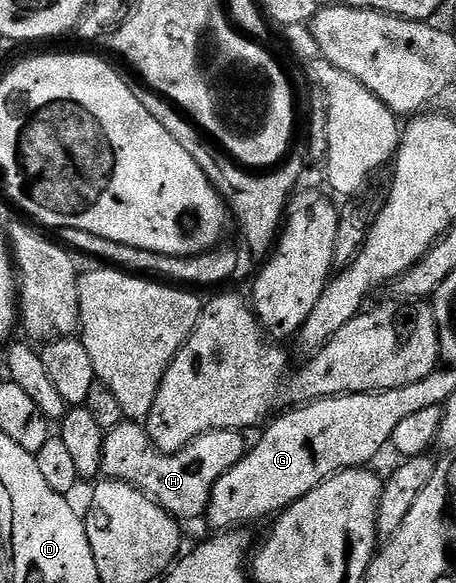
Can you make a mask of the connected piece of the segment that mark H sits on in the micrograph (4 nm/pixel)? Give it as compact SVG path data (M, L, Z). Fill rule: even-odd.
M124 421L106 432L103 440L102 474L108 480L128 483L150 497L161 509L180 521L206 516L211 490L245 454L242 430L210 431L197 436L185 449L165 455L147 437L147 428L139 421Z

